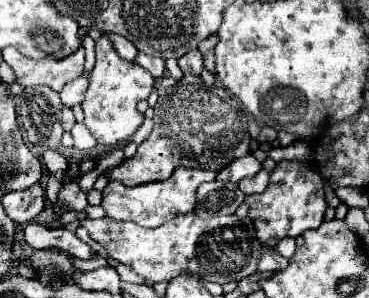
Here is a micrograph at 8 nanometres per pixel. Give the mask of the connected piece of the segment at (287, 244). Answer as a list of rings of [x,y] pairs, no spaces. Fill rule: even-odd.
[[[293,238],[281,240],[281,242],[275,246],[275,252],[279,252],[279,254],[285,256],[285,258],[293,258],[293,252],[295,252],[295,240],[293,240]]]

